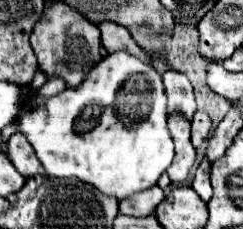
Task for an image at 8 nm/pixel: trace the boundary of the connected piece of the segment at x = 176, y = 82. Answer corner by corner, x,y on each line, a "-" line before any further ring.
167,70
163,74
163,82
169,98
169,110
181,110
187,118
193,118
197,106
189,78
177,70

